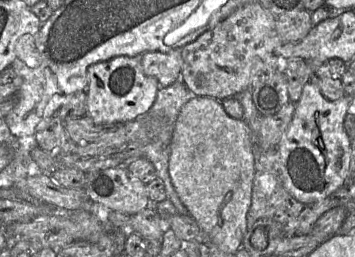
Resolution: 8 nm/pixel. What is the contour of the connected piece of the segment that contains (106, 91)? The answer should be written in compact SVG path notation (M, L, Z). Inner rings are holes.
M117 56L87 69L86 116L102 126L126 123L148 114L159 90L158 81L144 74L140 56Z

